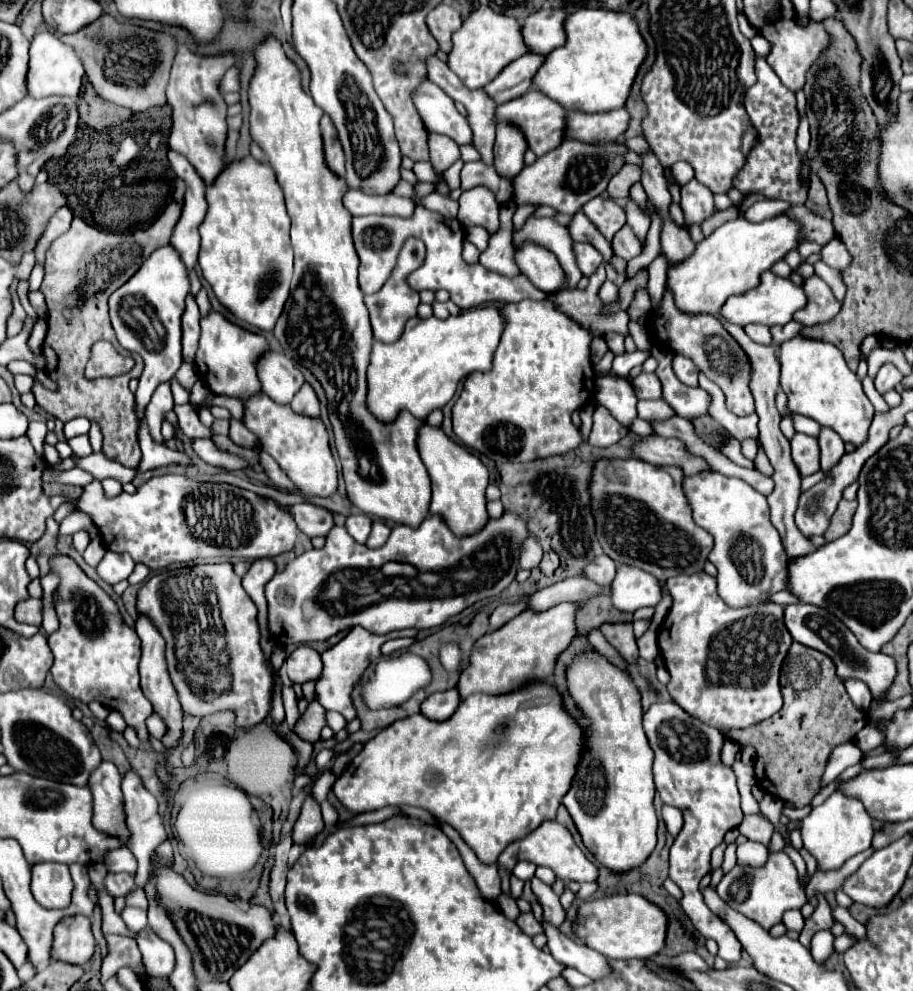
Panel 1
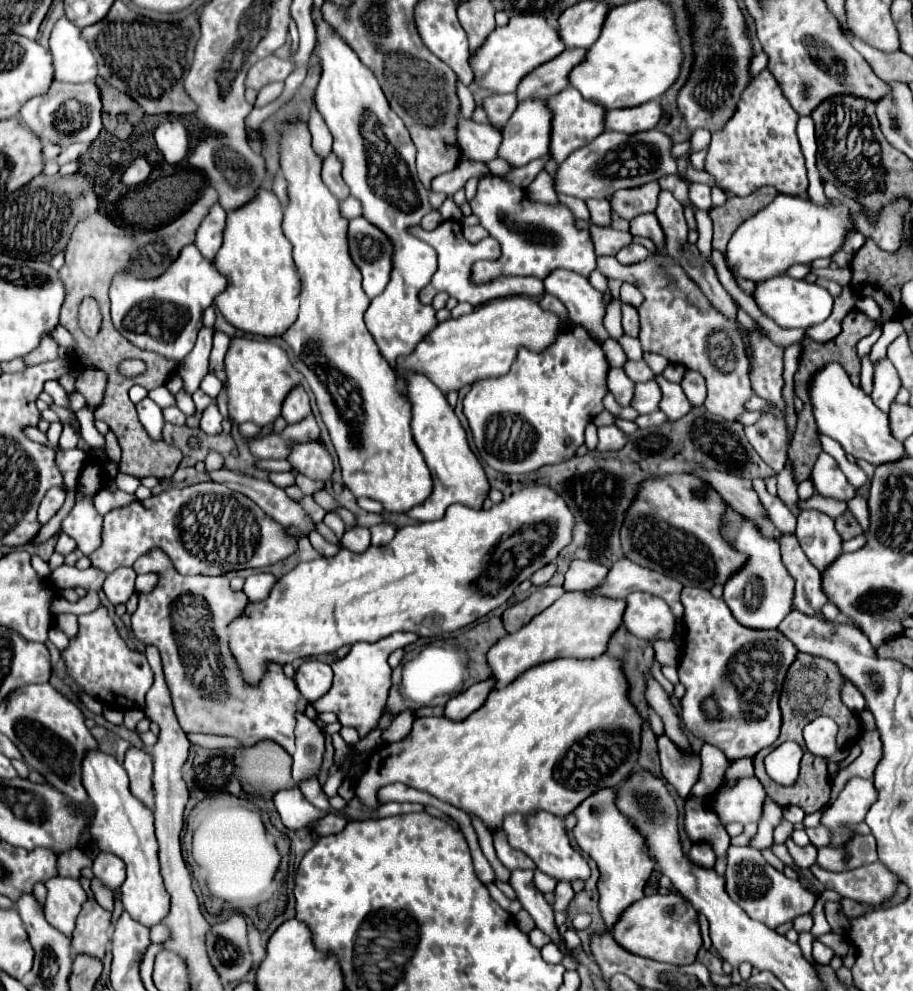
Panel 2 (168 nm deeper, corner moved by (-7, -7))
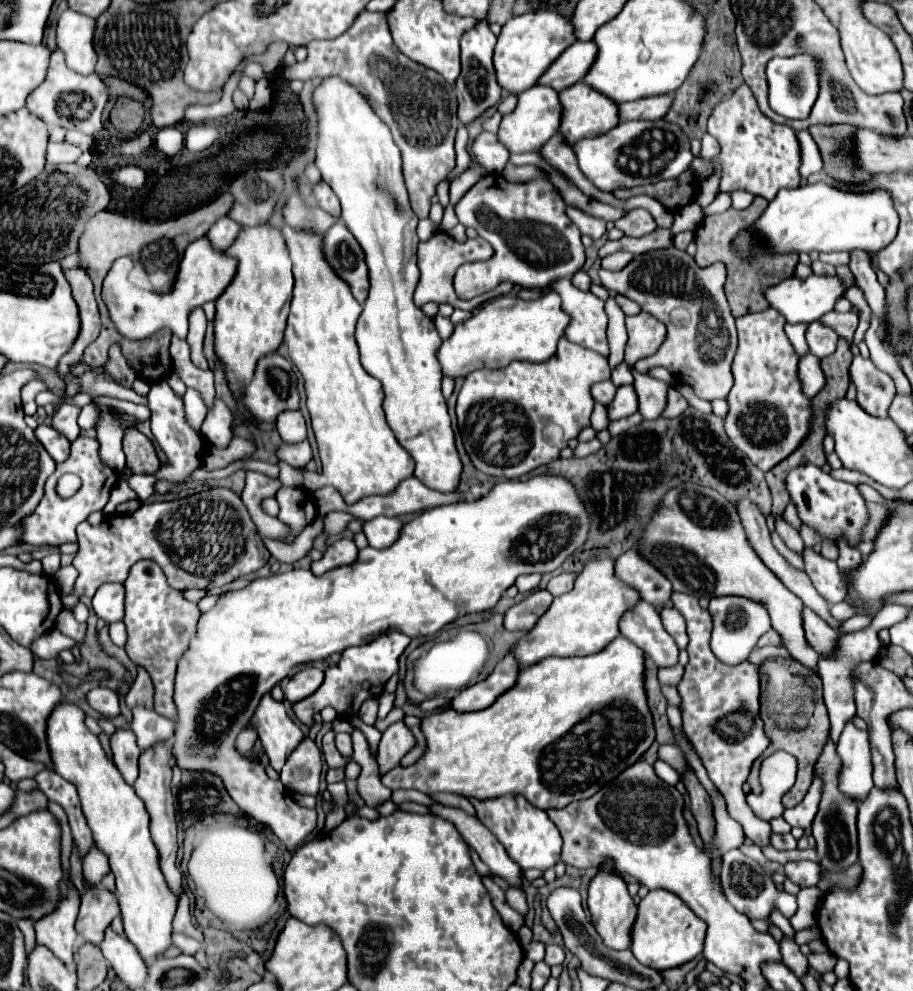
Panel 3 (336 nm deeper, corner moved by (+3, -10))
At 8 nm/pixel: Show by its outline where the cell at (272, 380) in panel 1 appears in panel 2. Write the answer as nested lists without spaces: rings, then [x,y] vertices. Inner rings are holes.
[[[298,387],[298,389],[294,389],[294,393],[290,393],[290,397],[286,397],[286,401],[282,405],[282,417],[286,419],[288,425],[292,425],[292,423],[300,423],[308,415],[310,415],[308,395],[302,387]]]

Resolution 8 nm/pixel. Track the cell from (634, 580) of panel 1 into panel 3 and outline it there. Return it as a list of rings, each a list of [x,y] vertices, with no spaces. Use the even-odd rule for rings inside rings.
[[[638,600],[620,618],[620,634],[650,656],[656,666],[674,666],[678,662],[678,646],[664,630],[660,612],[644,600]]]

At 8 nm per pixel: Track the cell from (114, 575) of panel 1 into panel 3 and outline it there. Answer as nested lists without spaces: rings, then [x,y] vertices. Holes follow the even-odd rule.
[[[102,584],[92,598],[92,608],[96,616],[106,620],[106,624],[122,620],[124,618],[124,596],[122,594],[124,594],[122,584]]]

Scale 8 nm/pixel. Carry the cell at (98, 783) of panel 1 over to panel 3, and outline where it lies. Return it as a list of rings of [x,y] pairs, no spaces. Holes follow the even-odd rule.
[[[62,702],[50,714],[50,718],[48,718],[48,746],[52,748],[50,754],[52,754],[56,774],[60,774],[64,780],[72,782],[78,790],[78,796],[82,802],[82,812],[84,812],[88,826],[92,830],[96,848],[100,848],[110,860],[110,868],[116,876],[116,894],[118,894],[118,904],[120,904],[120,912],[122,912],[124,932],[126,932],[128,940],[140,950],[144,960],[150,962],[156,958],[156,954],[164,952],[172,944],[170,934],[172,934],[172,918],[176,912],[176,896],[170,892],[170,888],[166,886],[166,880],[160,872],[158,850],[156,850],[156,846],[150,838],[150,832],[148,832],[148,812],[146,812],[144,804],[138,800],[134,788],[128,786],[124,782],[124,778],[120,776],[120,772],[114,768],[112,760],[102,750],[98,738],[94,734],[90,734],[90,730],[84,726],[84,712],[76,704]]]

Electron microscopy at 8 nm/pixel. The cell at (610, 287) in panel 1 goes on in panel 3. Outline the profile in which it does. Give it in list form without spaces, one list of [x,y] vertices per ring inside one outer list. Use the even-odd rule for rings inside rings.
[[[646,312],[626,316],[626,330],[628,330],[628,344],[624,360],[630,366],[644,356],[652,356],[666,338],[666,326]]]

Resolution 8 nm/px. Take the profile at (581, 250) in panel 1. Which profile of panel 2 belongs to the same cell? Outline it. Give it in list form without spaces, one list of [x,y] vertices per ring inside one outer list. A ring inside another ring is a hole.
[[[666,251],[648,255],[644,261],[634,265],[620,265],[616,257],[598,257],[598,269],[608,279],[636,285],[644,295],[646,301],[642,309],[638,309],[642,323],[638,339],[642,341],[642,349],[648,353],[658,353],[670,363],[680,363],[690,371],[698,371],[706,379],[708,387],[704,407],[726,421],[736,421],[736,417],[744,413],[744,401],[752,395],[748,357],[738,323],[722,317],[722,313],[712,307],[700,287],[688,277],[682,265]]]

